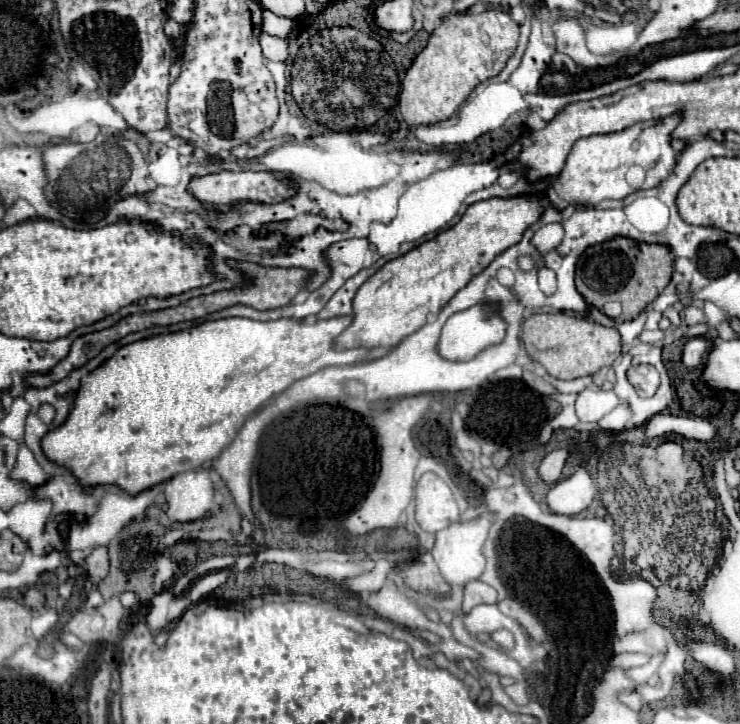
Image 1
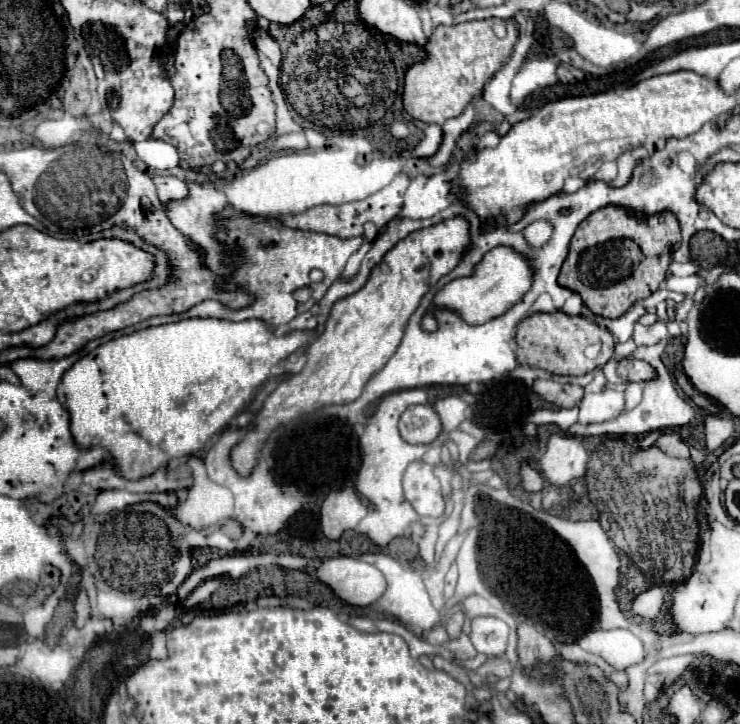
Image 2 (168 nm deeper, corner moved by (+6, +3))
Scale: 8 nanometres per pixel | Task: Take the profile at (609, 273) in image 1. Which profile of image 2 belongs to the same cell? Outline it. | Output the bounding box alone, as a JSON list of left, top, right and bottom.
[558,206,680,318]

